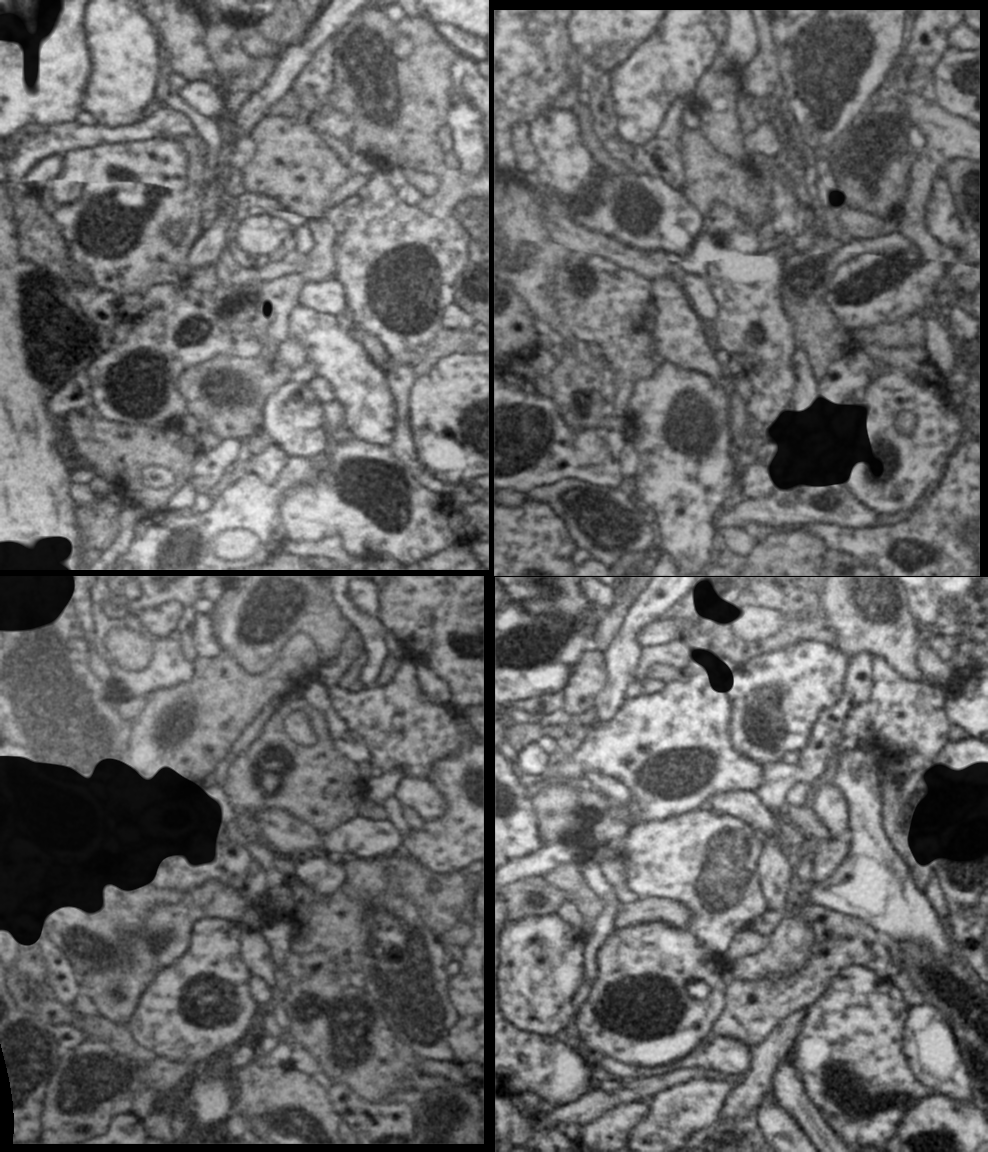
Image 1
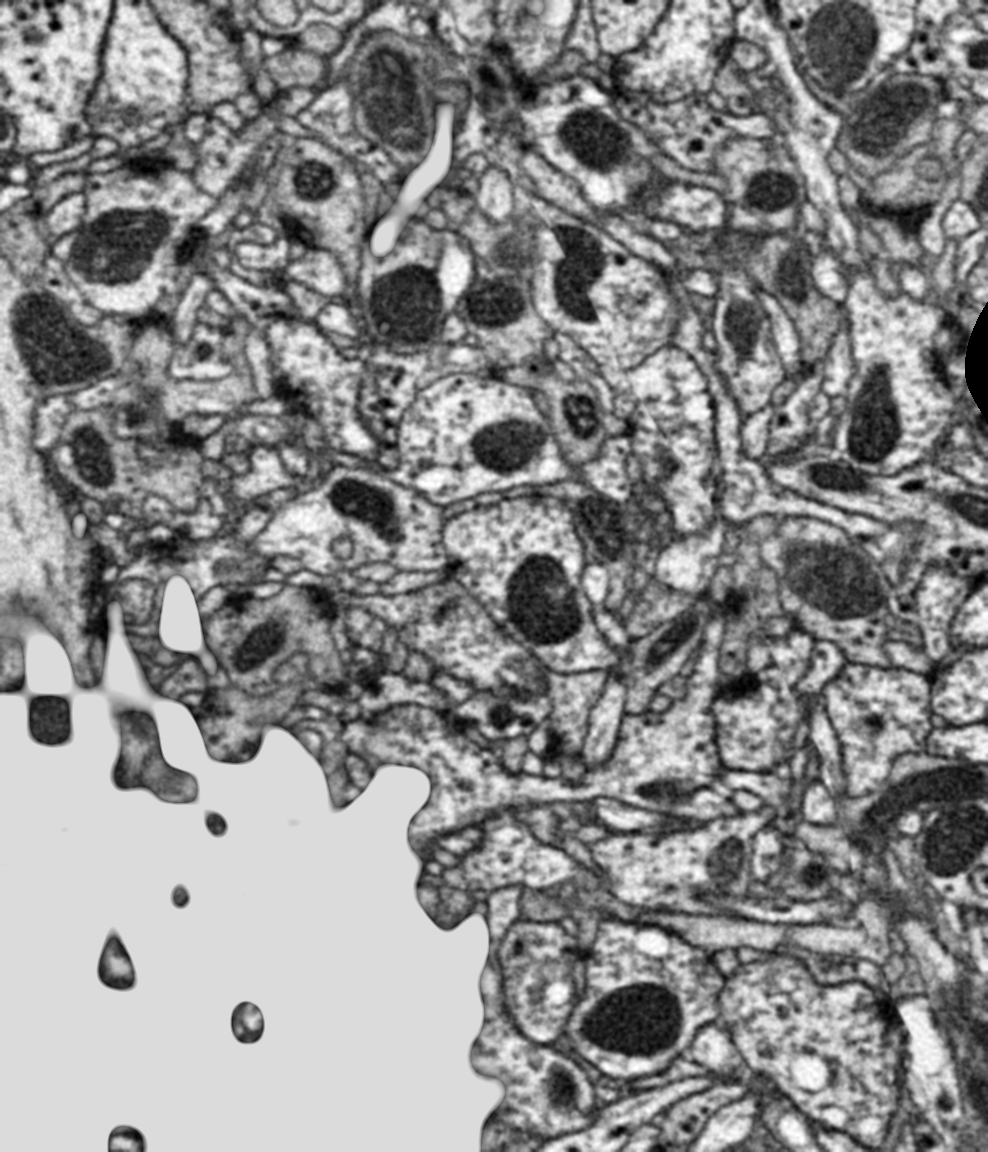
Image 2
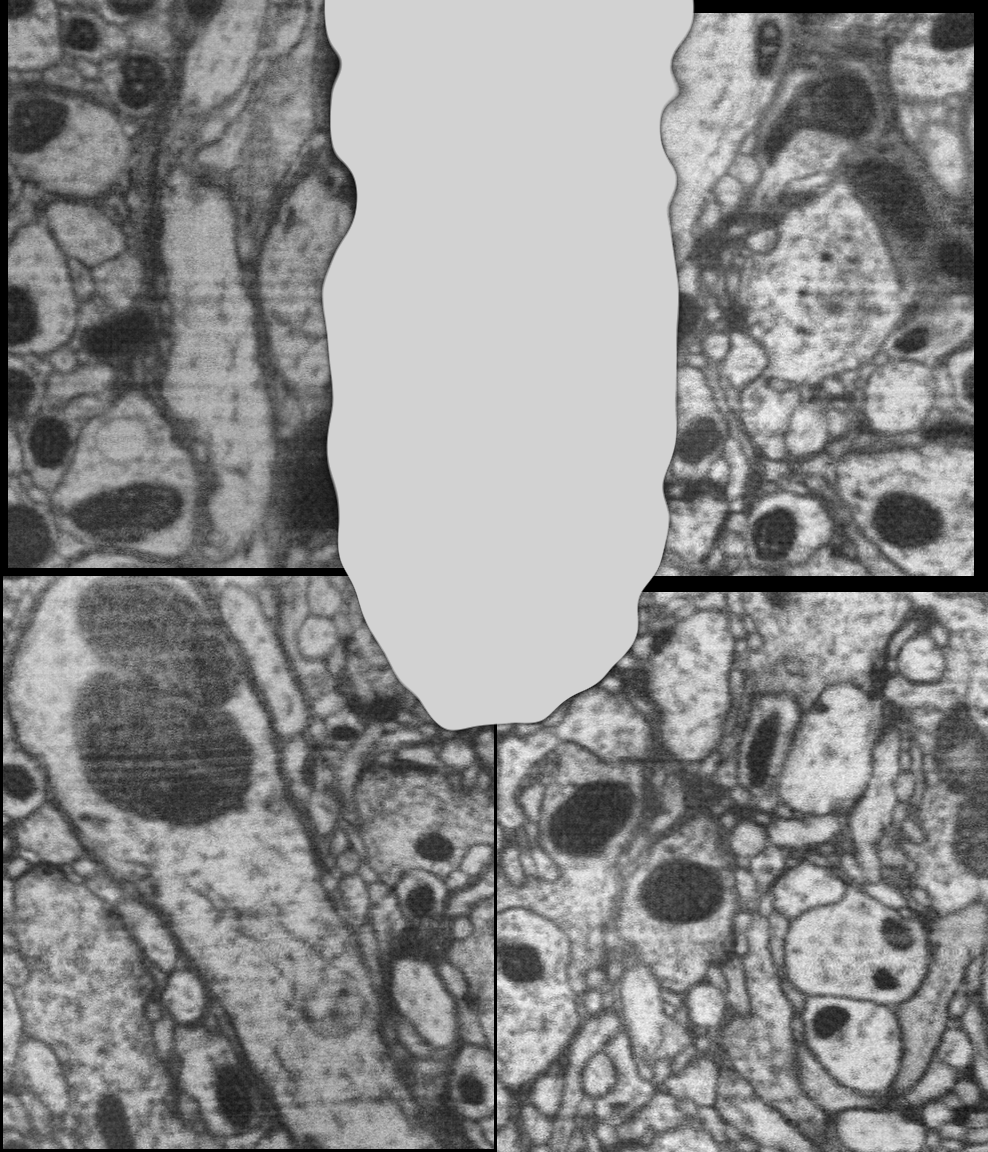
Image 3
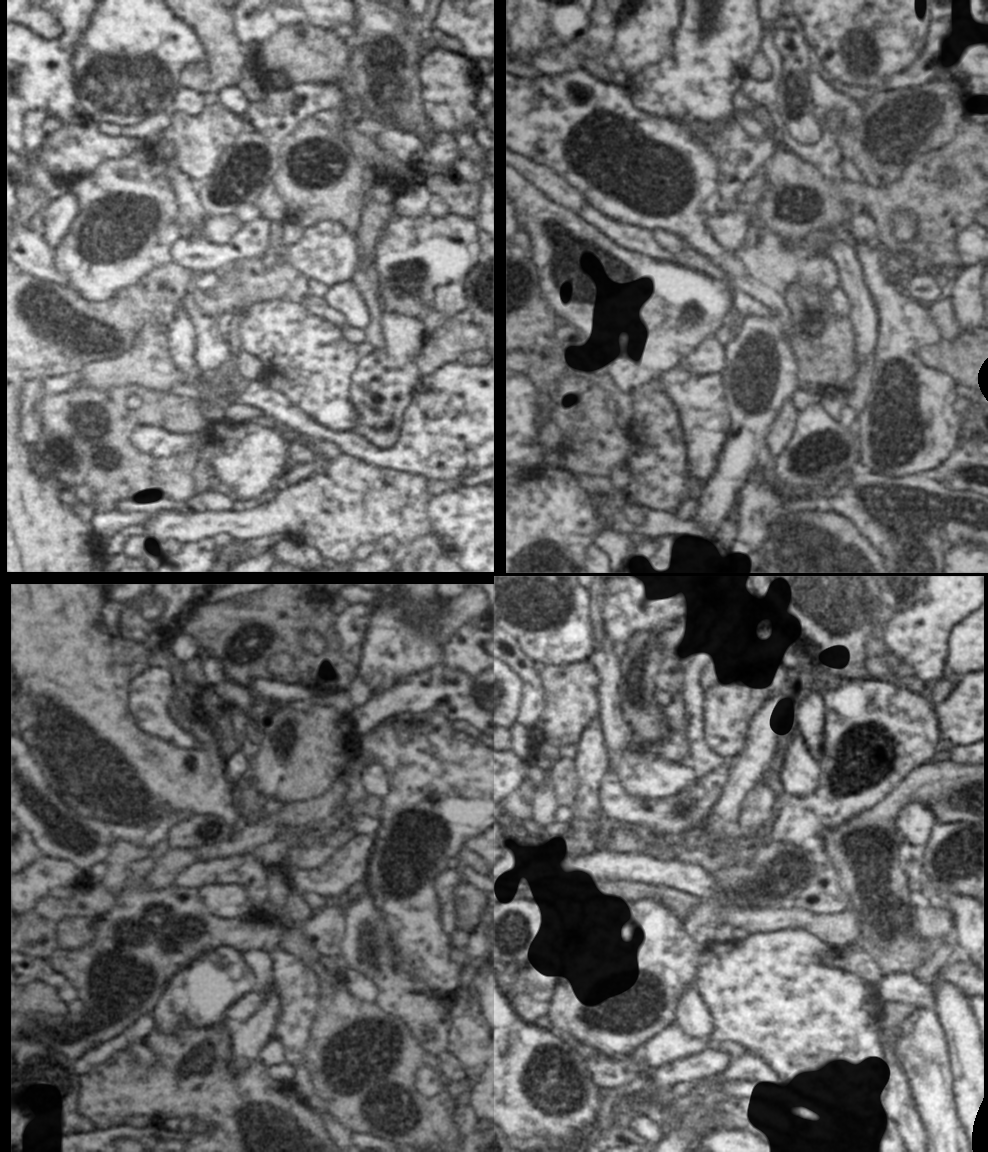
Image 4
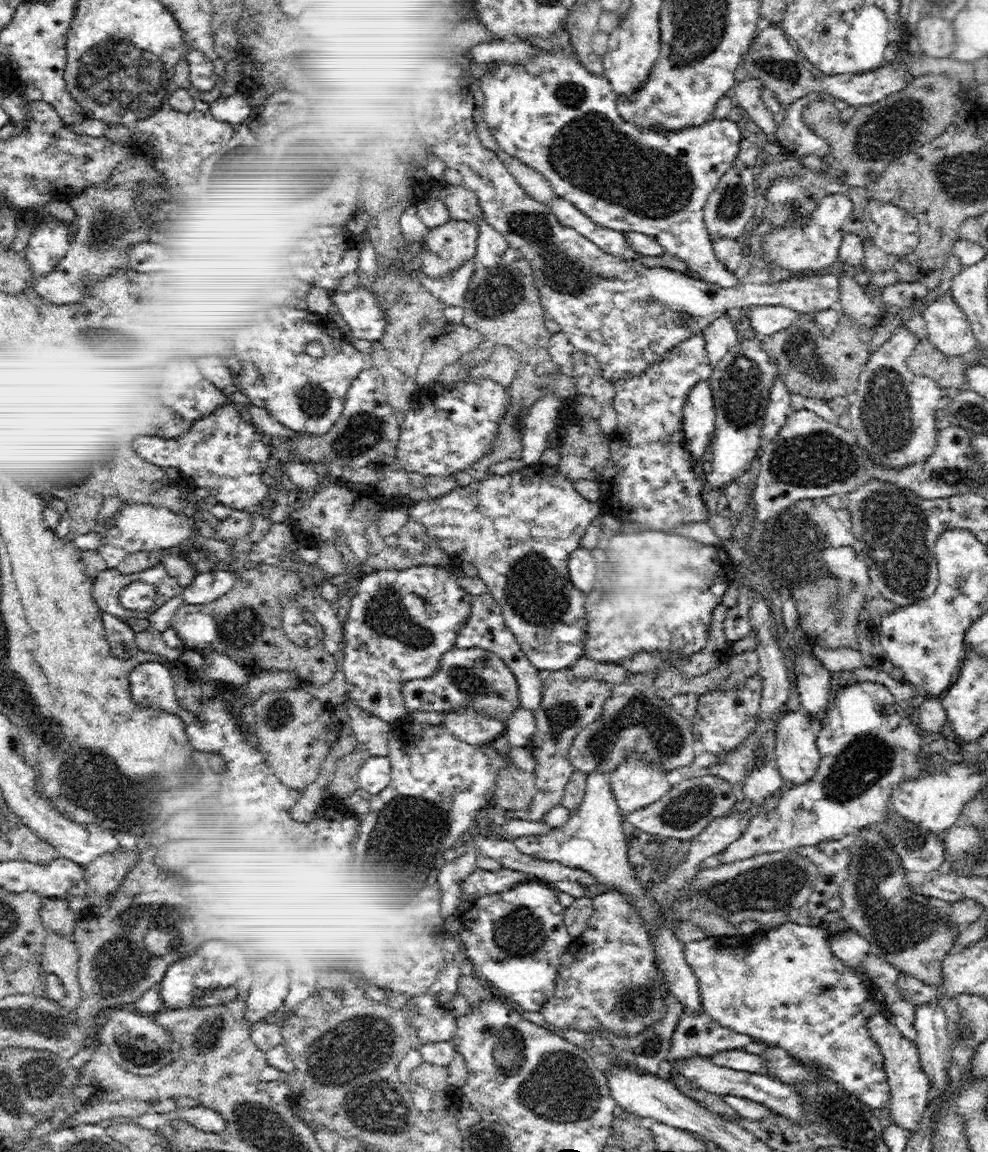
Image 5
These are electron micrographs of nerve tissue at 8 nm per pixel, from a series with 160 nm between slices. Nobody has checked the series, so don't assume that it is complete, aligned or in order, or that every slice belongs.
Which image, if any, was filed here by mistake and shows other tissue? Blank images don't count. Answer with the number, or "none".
3

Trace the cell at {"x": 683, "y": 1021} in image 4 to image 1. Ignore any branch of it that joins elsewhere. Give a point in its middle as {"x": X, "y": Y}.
{"x": 729, "y": 1054}

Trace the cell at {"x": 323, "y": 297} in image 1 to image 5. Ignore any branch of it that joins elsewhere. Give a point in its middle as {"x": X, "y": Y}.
{"x": 359, "y": 309}

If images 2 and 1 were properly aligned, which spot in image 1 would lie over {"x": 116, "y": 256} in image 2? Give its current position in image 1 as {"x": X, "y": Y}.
{"x": 116, "y": 236}

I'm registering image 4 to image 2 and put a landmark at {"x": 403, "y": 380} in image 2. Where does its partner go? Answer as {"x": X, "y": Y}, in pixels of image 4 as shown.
{"x": 403, "y": 361}

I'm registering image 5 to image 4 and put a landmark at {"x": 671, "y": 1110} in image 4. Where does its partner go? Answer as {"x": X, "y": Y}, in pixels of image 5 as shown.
{"x": 675, "y": 1111}

